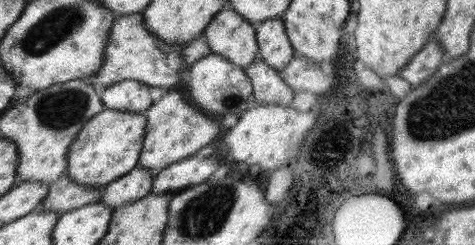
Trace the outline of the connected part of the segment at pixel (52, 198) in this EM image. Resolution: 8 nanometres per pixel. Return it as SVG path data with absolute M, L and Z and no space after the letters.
M66 173L48 185L48 194L43 198L38 209L41 212L45 210L58 212L58 215L61 216L64 212L99 202L101 192L102 188L82 187L74 183Z

